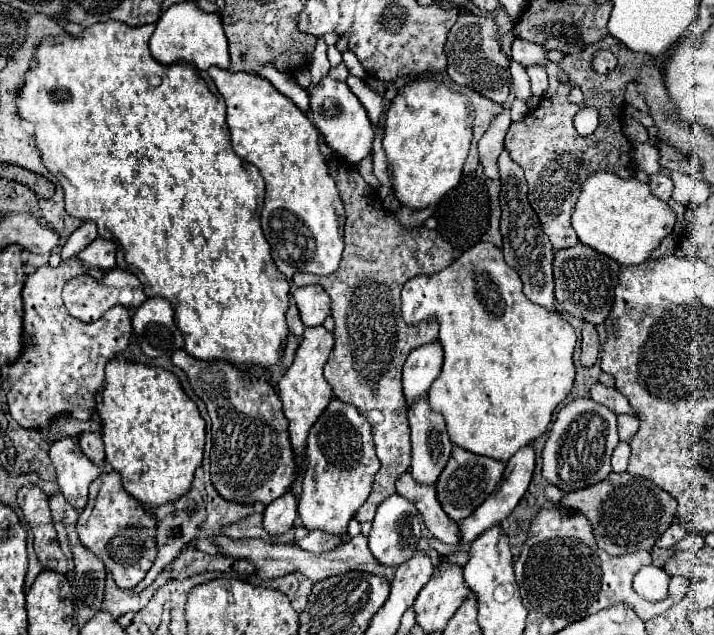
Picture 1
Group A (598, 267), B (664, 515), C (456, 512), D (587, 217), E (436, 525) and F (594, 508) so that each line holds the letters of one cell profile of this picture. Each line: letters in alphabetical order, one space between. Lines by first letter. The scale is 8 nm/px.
A
B F
C
D
E

